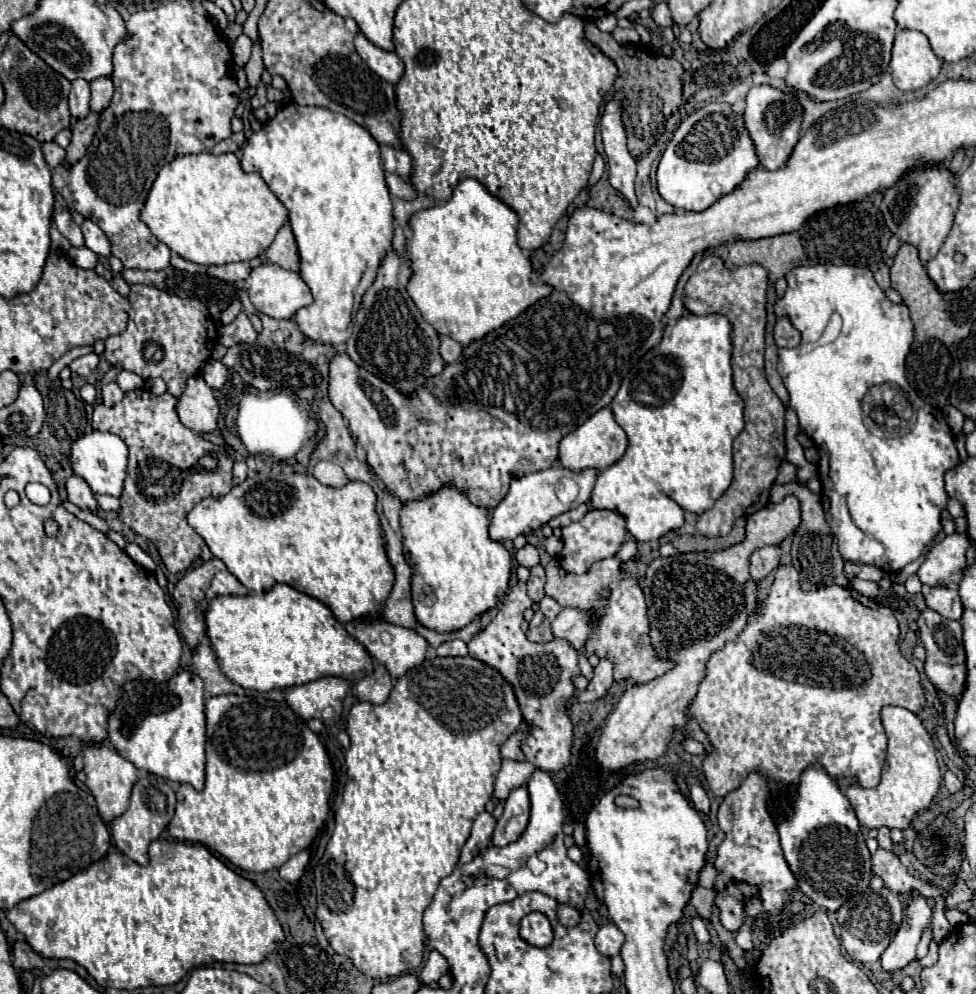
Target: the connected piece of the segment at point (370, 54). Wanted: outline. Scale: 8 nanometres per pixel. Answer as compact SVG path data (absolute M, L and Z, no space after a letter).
M363 33L355 35L355 49L357 49L359 57L369 65L369 69L375 71L381 79L385 79L389 83L397 83L401 79L403 61L393 51L379 49Z

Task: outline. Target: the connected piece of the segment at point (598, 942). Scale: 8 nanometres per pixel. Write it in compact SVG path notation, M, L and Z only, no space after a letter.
M607 923L599 929L599 933L595 937L595 947L601 955L615 957L615 955L619 955L623 941L625 941L625 935L613 923Z

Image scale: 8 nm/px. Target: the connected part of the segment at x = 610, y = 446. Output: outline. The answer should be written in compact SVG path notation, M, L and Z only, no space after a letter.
M601 409L593 417L589 417L581 427L577 427L575 431L571 431L569 435L565 435L561 439L561 443L559 443L559 463L565 469L577 471L577 473L585 471L585 469L603 471L623 457L625 447L627 447L625 431L615 423L613 413L609 409Z

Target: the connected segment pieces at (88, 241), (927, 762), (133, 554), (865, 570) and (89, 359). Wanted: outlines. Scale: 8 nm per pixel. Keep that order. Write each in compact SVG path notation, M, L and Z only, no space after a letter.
M85 219L85 223L81 225L81 231L83 231L83 237L85 237L85 247L87 249L91 249L95 255L101 255L101 257L111 255L109 239L105 237L105 233L91 219Z
M883 707L881 721L887 733L887 761L883 765L881 783L873 789L851 785L845 795L851 801L859 823L867 829L907 829L919 811L929 809L933 797L939 791L941 771L933 751L929 731L921 719L903 707Z
M127 543L127 545L125 545L125 553L127 553L137 565L141 565L143 569L147 569L147 571L153 571L153 569L155 569L153 559L151 559L137 543Z
M863 565L861 571L854 576L854 578L860 578L864 580L870 580L874 582L878 582L881 578L888 578L890 574L887 572L881 571L881 569L871 566L871 565Z
M89 353L89 355L83 355L83 357L75 359L69 367L71 367L71 371L87 377L87 375L97 367L97 363L99 363L99 357L97 357L95 353Z

